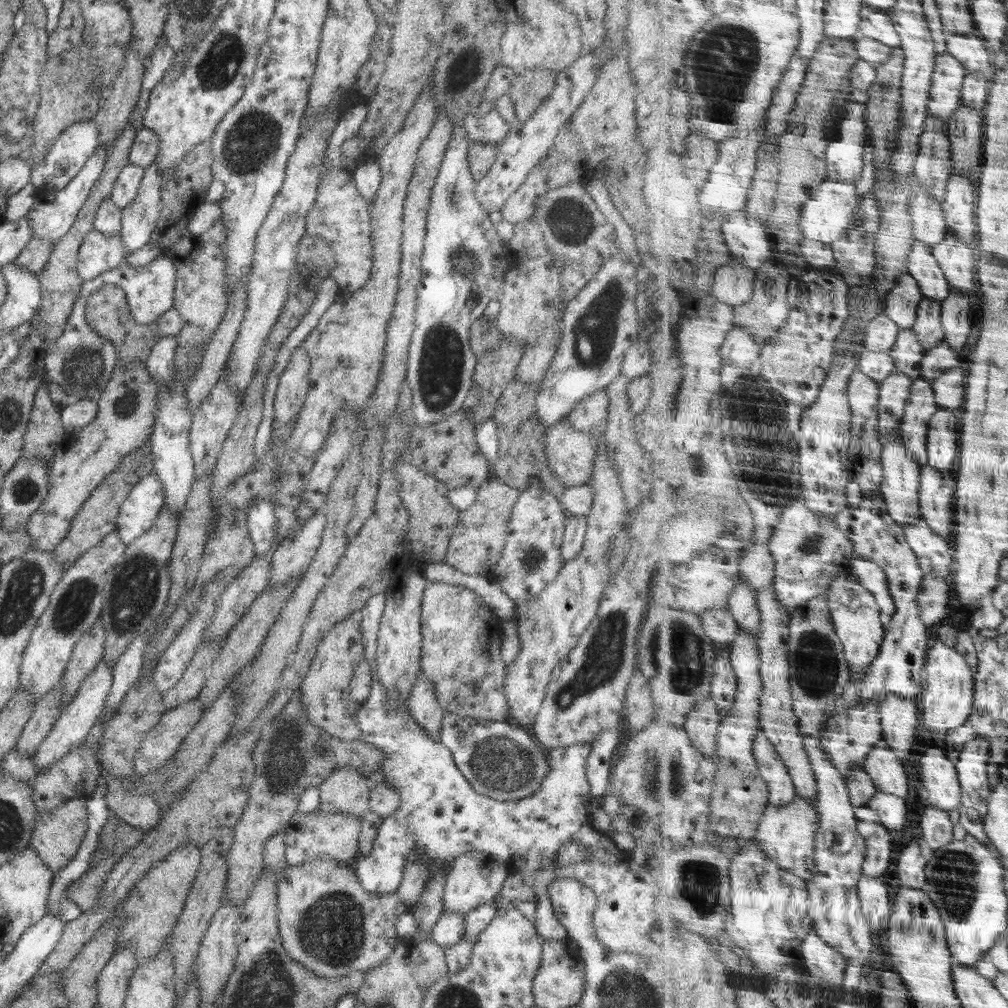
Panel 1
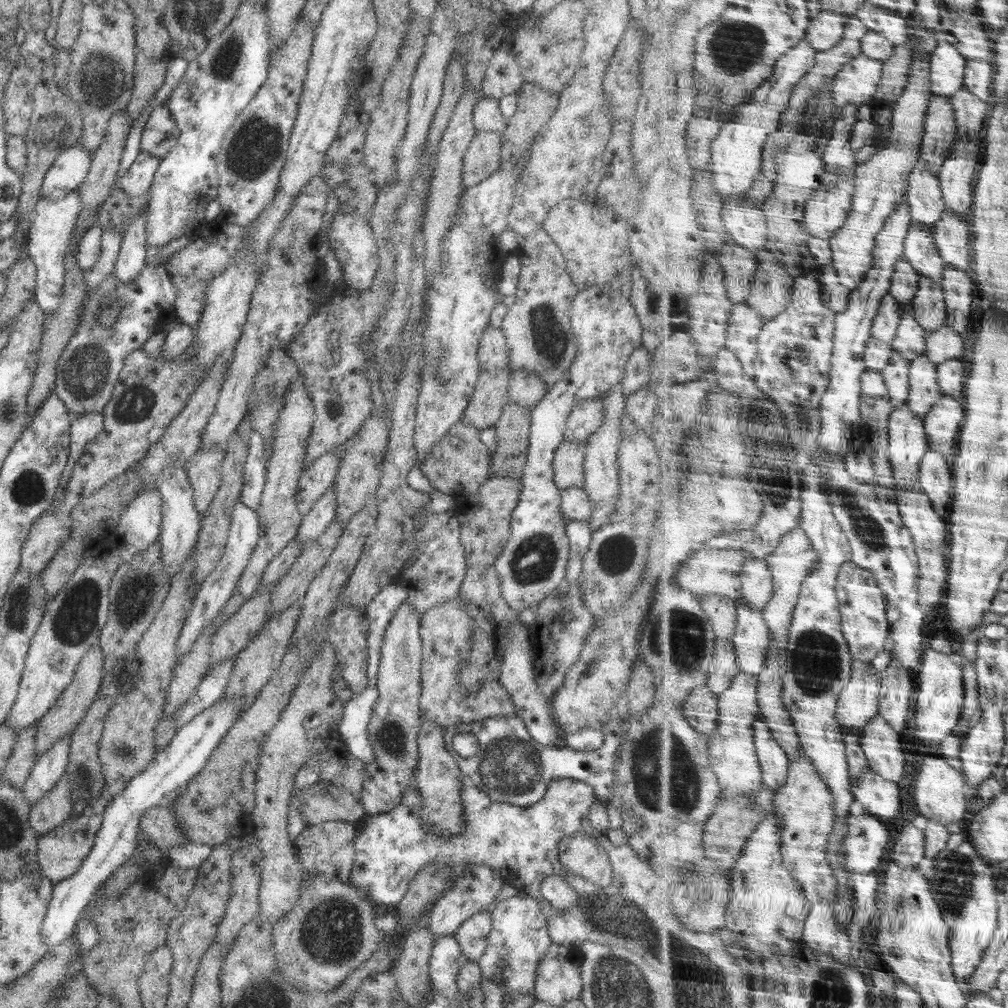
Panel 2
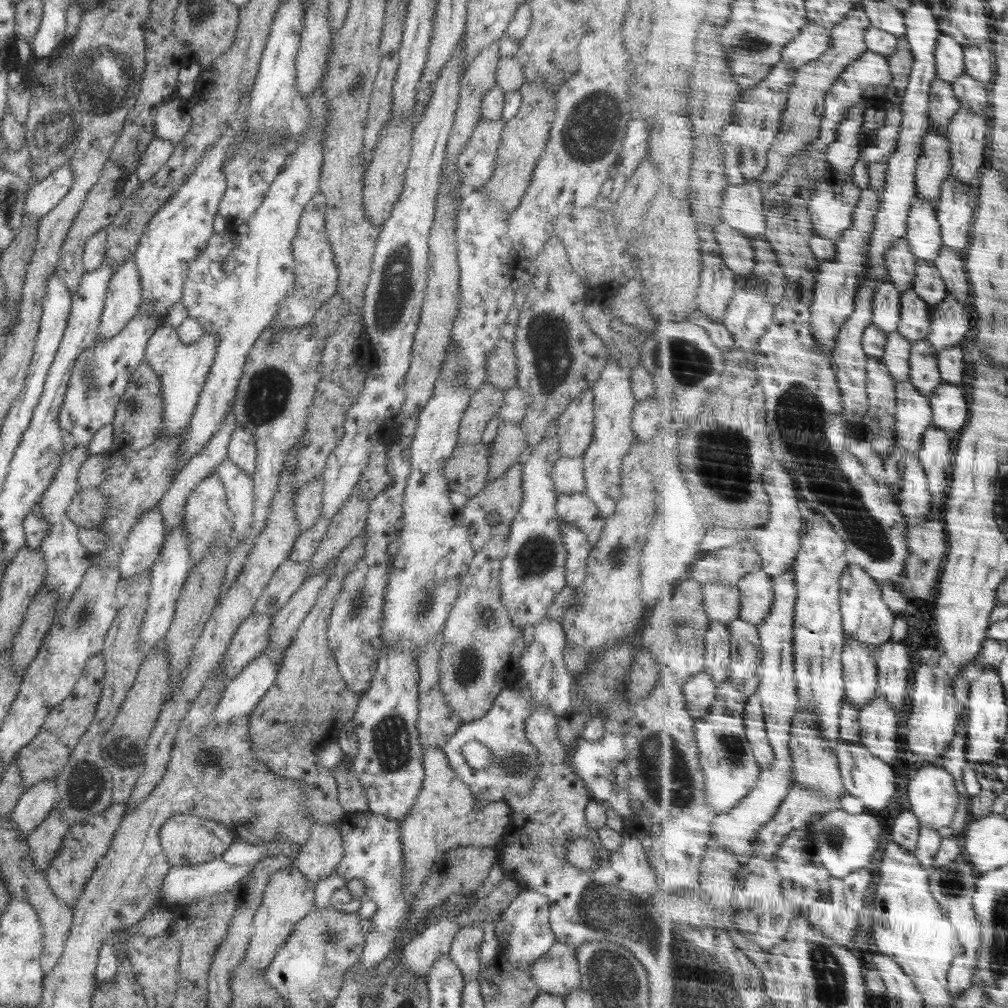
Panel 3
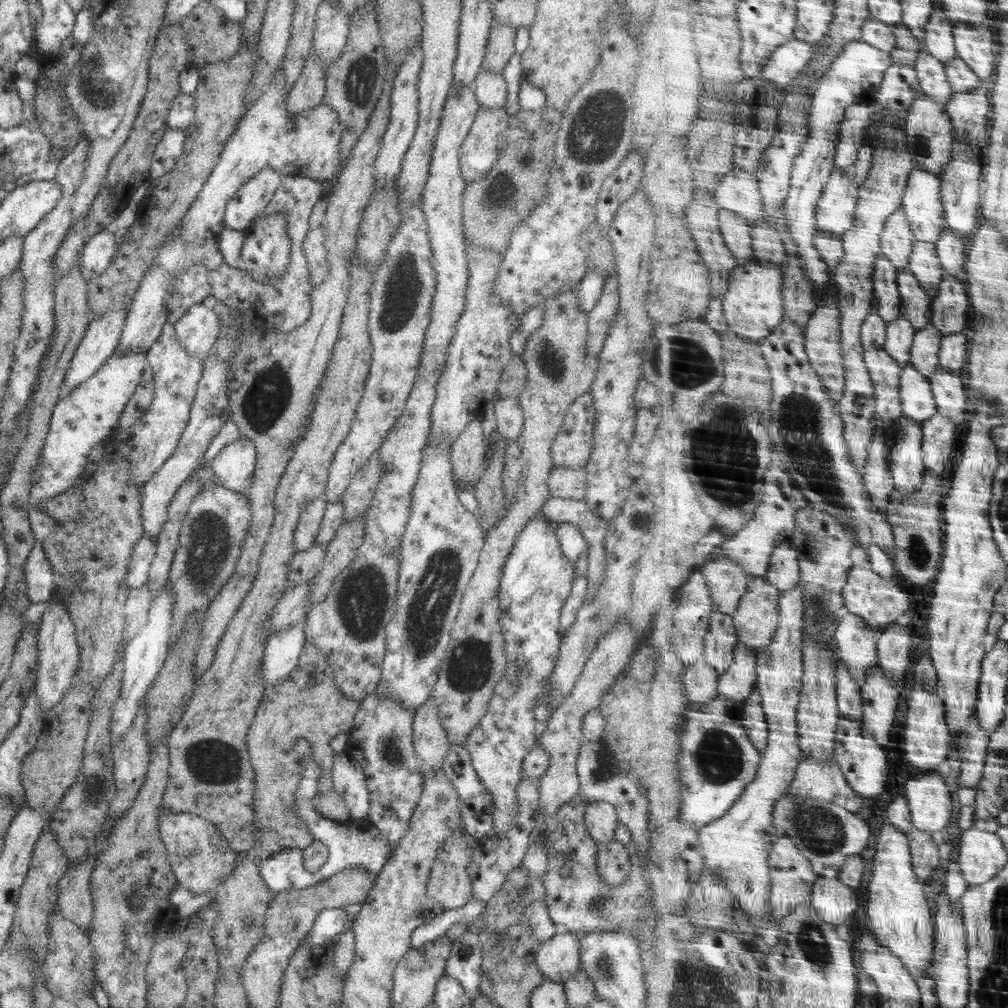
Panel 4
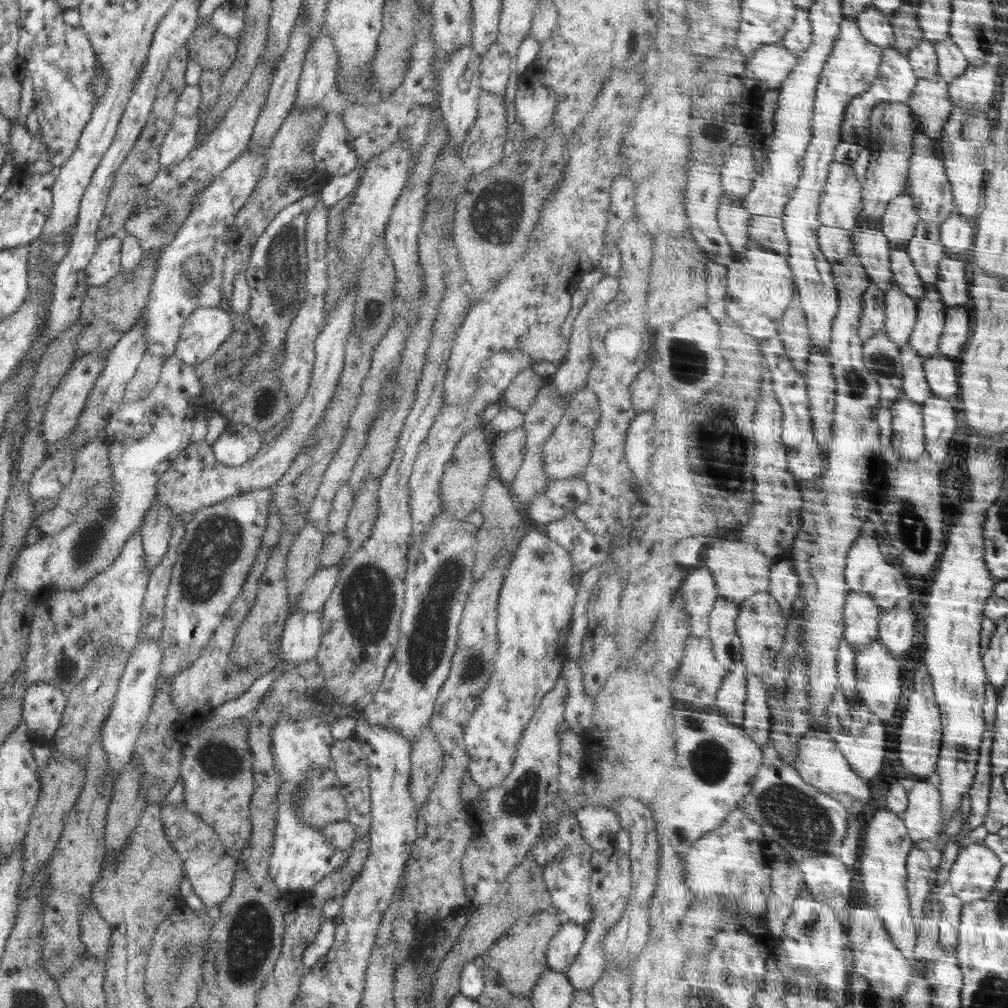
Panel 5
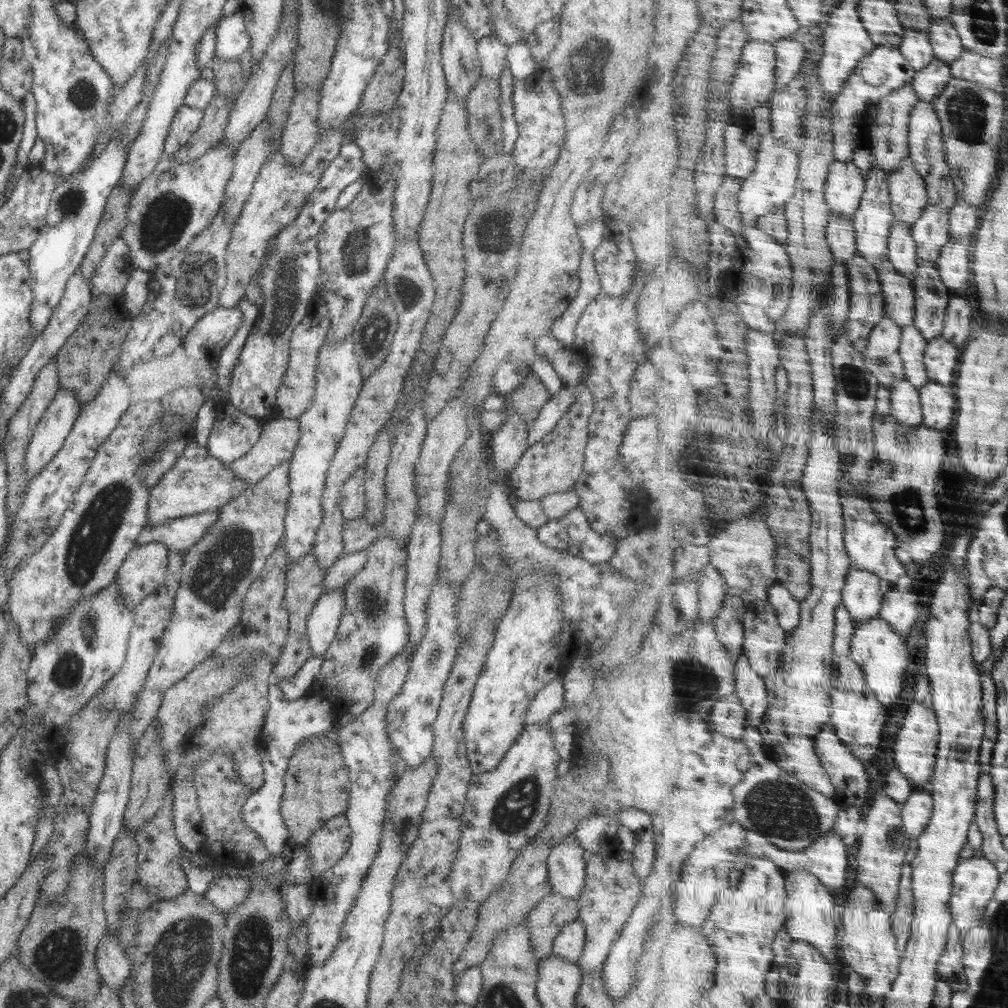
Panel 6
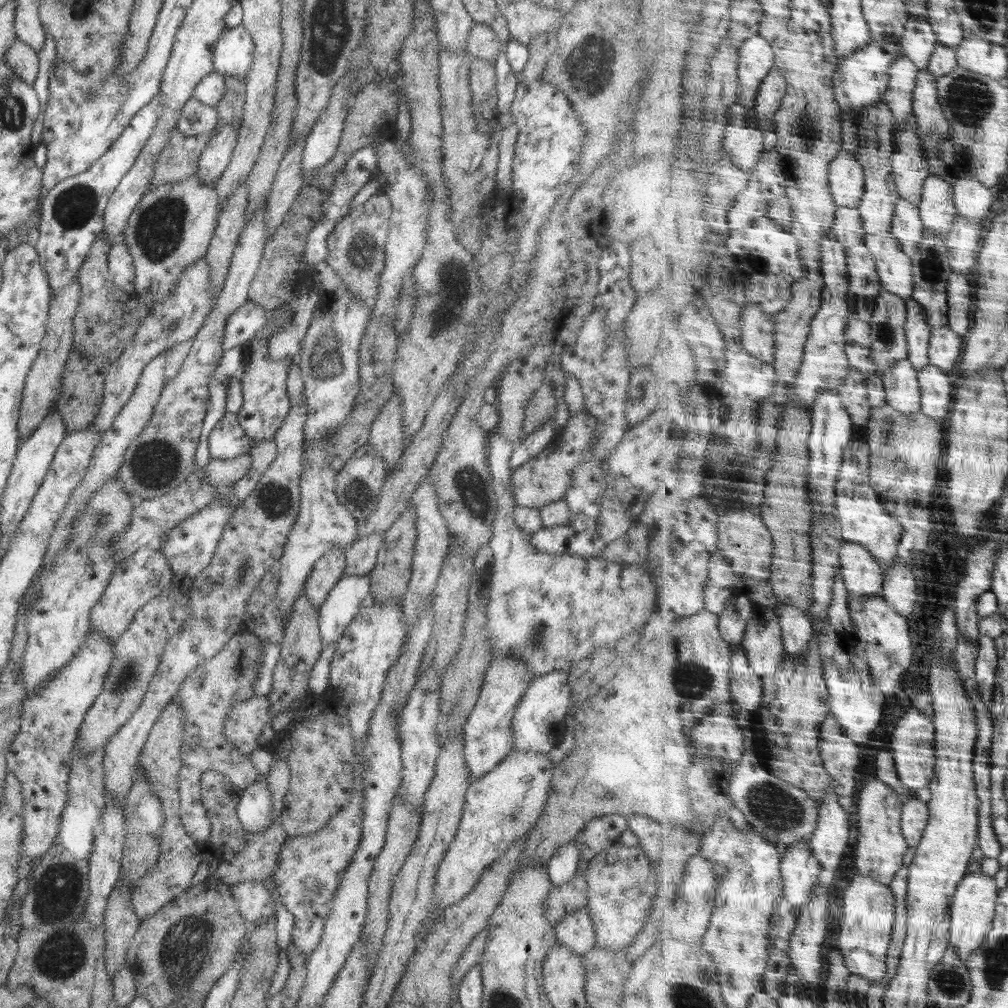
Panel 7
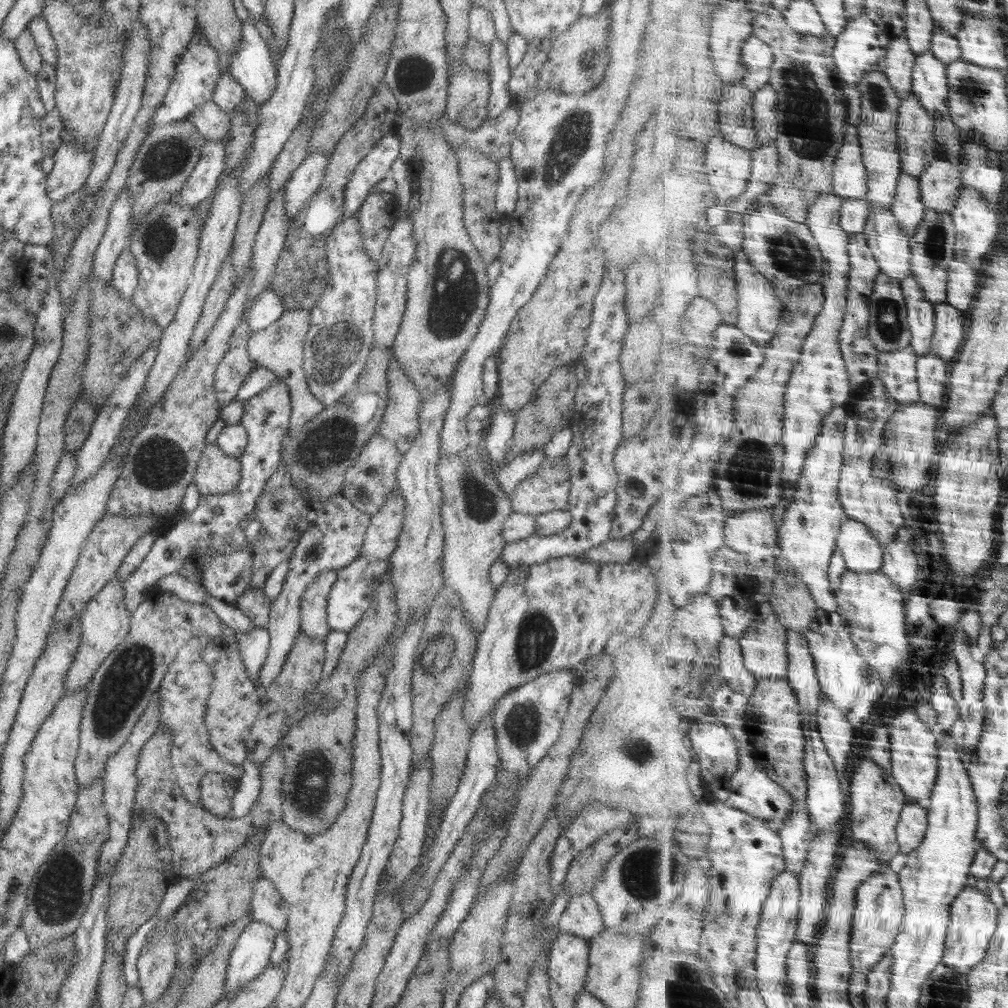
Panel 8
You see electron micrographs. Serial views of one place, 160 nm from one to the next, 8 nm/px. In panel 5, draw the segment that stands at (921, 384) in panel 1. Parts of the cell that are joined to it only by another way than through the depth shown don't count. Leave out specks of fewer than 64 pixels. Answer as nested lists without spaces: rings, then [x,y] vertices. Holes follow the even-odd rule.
[[[928,284],[925,298],[920,300],[919,321],[910,343],[925,360],[941,352],[941,340],[949,317],[942,295],[937,284]]]

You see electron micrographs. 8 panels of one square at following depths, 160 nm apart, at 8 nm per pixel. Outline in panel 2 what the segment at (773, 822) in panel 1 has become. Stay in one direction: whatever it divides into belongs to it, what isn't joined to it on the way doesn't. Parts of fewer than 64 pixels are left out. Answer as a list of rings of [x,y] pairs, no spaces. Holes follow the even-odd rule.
[[[801,750],[797,758],[791,759],[791,769],[786,786],[776,796],[775,815],[782,819],[782,852],[785,864],[790,866],[795,878],[802,883],[812,902],[836,900],[838,898],[838,878],[828,864],[827,846],[836,824],[837,810],[830,785],[822,778],[821,772],[812,759]]]

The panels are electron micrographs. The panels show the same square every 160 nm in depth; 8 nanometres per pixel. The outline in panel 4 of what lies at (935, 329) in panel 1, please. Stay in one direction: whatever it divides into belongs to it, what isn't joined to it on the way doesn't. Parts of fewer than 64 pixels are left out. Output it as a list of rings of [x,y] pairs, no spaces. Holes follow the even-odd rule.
[[[917,241],[910,267],[920,279],[930,297],[940,296],[942,283],[945,281],[945,267],[938,254],[936,242]]]

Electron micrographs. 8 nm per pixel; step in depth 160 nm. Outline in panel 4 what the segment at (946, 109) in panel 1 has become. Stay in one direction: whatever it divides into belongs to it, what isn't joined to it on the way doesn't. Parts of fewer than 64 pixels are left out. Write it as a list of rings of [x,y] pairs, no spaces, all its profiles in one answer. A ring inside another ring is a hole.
[[[936,10],[932,22],[926,30],[928,51],[940,58],[946,65],[959,56],[954,32],[954,26],[948,20],[948,16],[944,12]]]

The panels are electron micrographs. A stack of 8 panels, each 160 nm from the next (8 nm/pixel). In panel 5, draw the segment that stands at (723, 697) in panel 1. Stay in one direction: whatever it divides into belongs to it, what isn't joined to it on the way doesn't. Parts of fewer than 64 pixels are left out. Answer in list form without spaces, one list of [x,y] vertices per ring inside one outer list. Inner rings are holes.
[[[720,597],[711,614],[710,637],[716,658],[731,670],[744,661],[743,642],[737,623],[741,607],[742,604],[733,599]]]

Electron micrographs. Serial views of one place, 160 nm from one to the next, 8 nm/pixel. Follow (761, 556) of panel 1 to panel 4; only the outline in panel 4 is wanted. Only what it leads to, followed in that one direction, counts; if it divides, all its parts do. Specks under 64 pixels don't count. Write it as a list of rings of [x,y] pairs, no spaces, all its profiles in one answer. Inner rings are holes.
[[[758,577],[753,580],[748,593],[742,599],[740,608],[733,615],[741,640],[755,648],[756,656],[762,647],[773,643],[776,631],[780,626],[781,610],[779,606],[782,596],[782,592],[776,586],[772,586],[766,577]]]

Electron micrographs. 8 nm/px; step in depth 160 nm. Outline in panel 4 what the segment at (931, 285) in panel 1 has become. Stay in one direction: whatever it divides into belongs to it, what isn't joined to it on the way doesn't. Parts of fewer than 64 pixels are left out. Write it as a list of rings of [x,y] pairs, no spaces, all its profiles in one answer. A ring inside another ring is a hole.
[[[918,166],[909,178],[903,209],[913,223],[917,240],[938,242],[947,229],[944,178]]]

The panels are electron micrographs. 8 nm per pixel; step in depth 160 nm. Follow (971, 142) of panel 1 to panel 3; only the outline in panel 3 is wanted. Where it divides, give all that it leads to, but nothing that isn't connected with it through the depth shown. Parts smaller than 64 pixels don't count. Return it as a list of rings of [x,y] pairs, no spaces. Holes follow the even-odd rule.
[[[966,72],[953,85],[963,109],[980,112],[986,111],[990,106],[991,100],[988,100],[988,96],[992,96],[991,87],[974,78],[974,75]]]

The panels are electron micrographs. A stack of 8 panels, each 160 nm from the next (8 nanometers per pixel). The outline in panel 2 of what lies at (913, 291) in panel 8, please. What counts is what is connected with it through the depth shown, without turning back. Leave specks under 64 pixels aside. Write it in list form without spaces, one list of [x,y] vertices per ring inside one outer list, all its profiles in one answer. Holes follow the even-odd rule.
[[[909,403],[896,407],[892,418],[889,420],[891,432],[890,459],[894,464],[894,475],[897,485],[908,487],[914,479],[921,478],[921,464],[925,460],[926,454],[931,449],[930,436],[925,427],[925,419],[913,410]]]

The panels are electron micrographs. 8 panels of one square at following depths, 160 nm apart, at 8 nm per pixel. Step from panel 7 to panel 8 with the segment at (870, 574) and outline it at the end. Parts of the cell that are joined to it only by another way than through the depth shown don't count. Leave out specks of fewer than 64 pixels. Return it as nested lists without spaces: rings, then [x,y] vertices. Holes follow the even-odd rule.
[[[848,518],[842,525],[838,548],[852,572],[876,572],[885,565],[886,546],[866,523],[857,519]]]

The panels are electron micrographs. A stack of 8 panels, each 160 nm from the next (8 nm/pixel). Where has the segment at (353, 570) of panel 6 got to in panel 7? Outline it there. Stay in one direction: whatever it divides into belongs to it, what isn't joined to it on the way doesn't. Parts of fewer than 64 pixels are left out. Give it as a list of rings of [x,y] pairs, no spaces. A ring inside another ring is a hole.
[[[384,532],[364,536],[354,541],[345,552],[346,575],[368,575],[378,560],[378,551],[382,548]]]

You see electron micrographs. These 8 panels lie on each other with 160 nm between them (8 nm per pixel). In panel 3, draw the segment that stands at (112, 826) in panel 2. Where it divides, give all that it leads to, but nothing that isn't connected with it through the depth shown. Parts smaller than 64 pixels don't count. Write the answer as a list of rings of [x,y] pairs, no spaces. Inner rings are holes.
[[[267,650],[249,662],[236,678],[228,681],[222,691],[221,699],[214,709],[214,721],[218,725],[226,725],[239,717],[249,716],[262,697],[272,688],[285,650]]]

